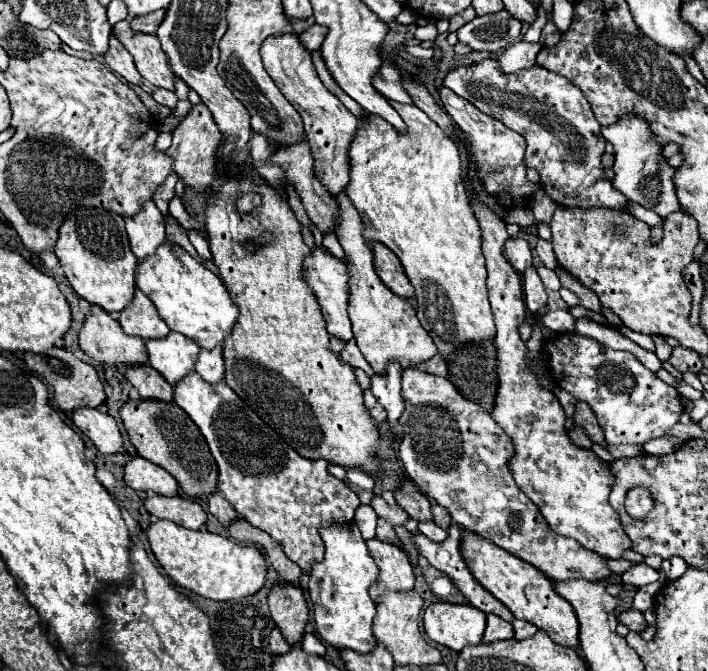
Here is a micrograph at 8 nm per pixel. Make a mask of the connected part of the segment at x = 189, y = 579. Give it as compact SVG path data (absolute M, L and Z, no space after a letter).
M156 521L148 529L150 549L166 575L180 587L212 601L232 601L258 593L266 581L266 561L254 545L240 545L206 529L190 531L172 521Z

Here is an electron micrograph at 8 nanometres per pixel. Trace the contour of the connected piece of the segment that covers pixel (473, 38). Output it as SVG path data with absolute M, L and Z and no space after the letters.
M504 9L492 15L476 17L458 29L458 39L474 51L500 51L520 39L520 21Z

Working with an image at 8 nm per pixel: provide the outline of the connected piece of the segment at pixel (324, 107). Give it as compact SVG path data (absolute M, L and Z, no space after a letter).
M288 33L288 35L268 37L260 53L262 53L262 63L266 73L272 77L272 81L276 83L280 93L288 99L288 103L300 113L304 121L306 141L314 157L316 177L324 181L324 187L336 199L336 195L340 195L350 181L348 147L356 135L358 119L322 85L322 81L316 75L314 63L310 59L310 51L304 45L300 45L298 35Z

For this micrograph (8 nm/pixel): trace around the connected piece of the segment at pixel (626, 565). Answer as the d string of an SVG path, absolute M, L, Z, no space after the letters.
M606 559L606 563L608 563L608 567L614 575L622 575L622 573L626 573L628 569L632 569L636 565L636 563L626 561L626 559Z

